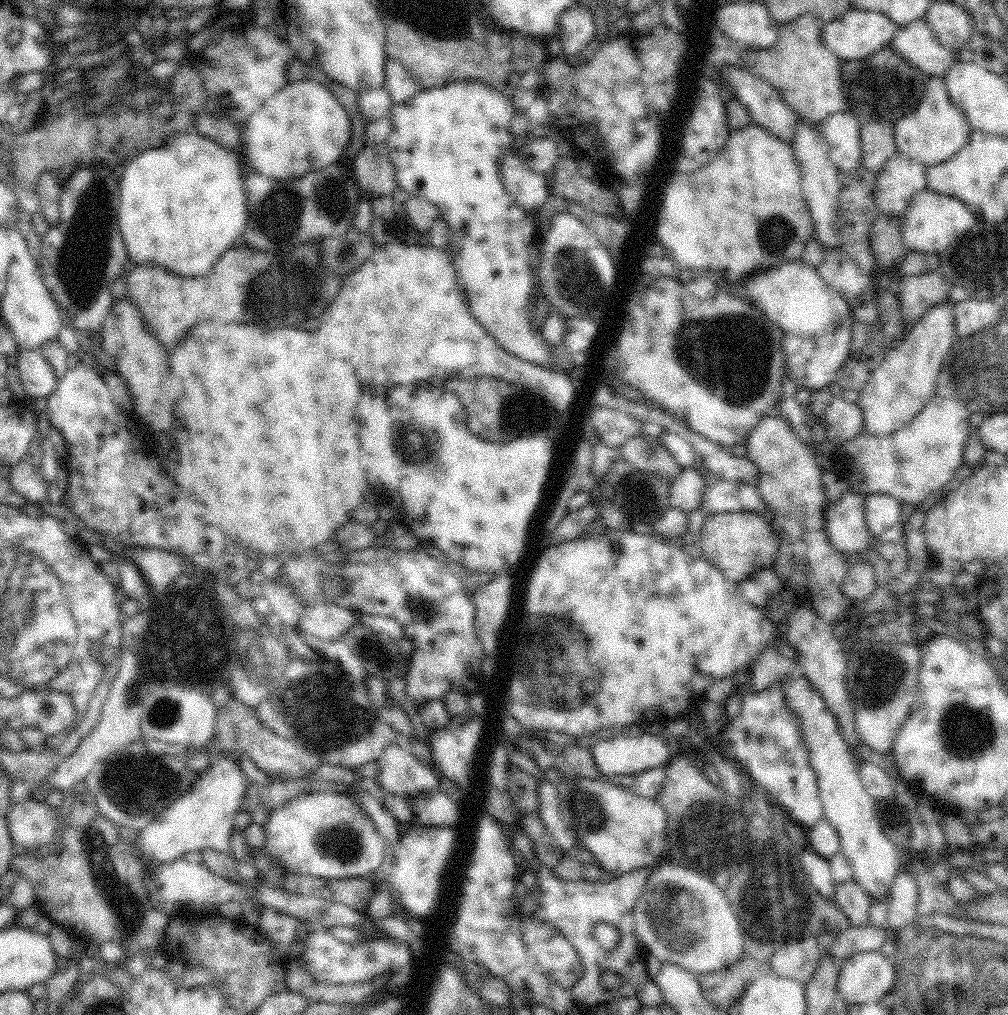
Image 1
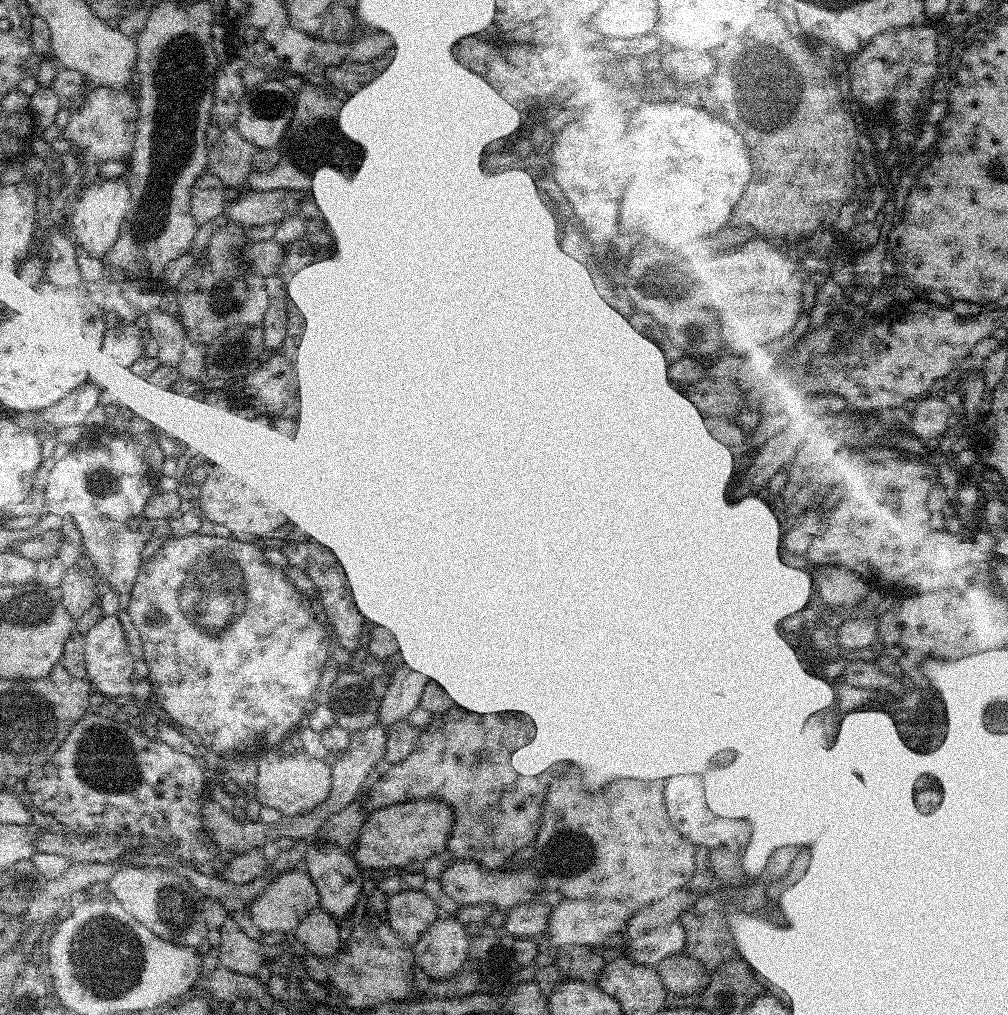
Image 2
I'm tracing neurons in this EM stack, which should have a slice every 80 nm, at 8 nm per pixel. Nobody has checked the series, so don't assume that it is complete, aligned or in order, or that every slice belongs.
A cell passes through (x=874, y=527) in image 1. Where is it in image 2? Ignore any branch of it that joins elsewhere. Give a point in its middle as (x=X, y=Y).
(x=319, y=933)

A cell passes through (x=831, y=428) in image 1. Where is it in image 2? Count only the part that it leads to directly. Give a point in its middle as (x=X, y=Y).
(x=411, y=914)

